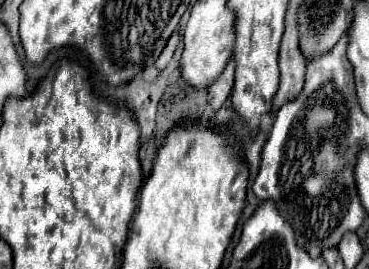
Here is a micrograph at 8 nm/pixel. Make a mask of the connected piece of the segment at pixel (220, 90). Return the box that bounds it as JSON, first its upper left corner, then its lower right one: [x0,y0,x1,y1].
[209,61,235,111]

